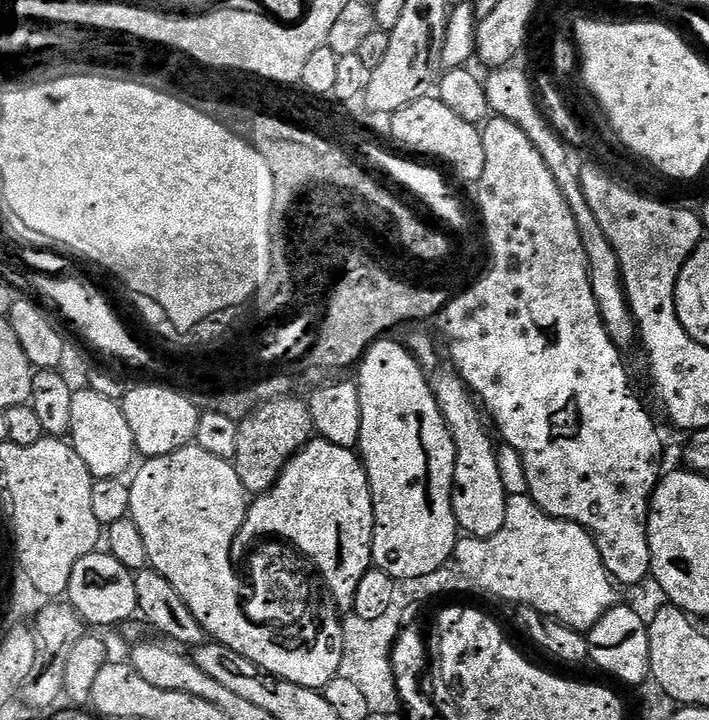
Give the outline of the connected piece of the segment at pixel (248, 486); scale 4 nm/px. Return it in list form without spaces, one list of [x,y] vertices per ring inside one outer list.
[[[283,396],[266,402],[257,412],[239,421],[238,454],[234,463],[245,493],[255,498],[269,492],[278,482],[284,467],[307,446],[313,436],[308,405],[295,396]]]

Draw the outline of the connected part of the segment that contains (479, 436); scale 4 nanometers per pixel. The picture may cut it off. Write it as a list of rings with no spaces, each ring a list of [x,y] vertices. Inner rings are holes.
[[[448,370],[445,376],[431,381],[432,393],[452,431],[452,440],[456,444],[456,465],[452,483],[452,509],[461,533],[478,538],[490,538],[504,528],[508,496],[500,477],[500,467],[496,457],[497,445],[492,445],[493,433],[486,423],[485,413],[477,403],[463,380],[455,371]],[[484,420],[485,424],[484,425]],[[488,428],[489,432],[488,433]]]

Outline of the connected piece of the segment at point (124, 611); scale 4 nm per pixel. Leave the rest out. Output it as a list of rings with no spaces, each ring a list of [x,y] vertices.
[[[107,550],[91,552],[78,566],[74,566],[74,574],[70,574],[70,586],[66,593],[66,600],[75,608],[81,620],[89,625],[101,624],[108,628],[111,624],[123,625],[137,615],[134,582],[136,577],[118,558],[111,556]]]

